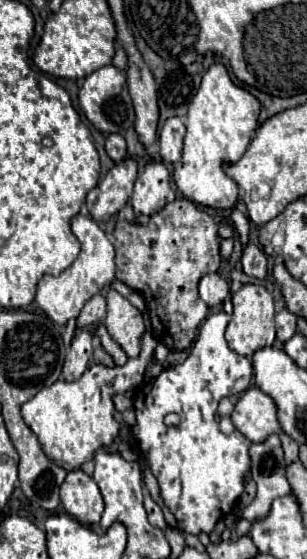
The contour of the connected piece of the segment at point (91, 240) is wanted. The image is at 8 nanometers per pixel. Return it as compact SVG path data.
M76 215L70 221L72 225L72 233L78 237L78 241L82 243L82 251L76 257L76 261L64 269L58 277L54 275L44 275L38 283L38 291L36 291L36 303L38 307L48 313L48 317L58 323L58 325L66 325L68 319L78 317L78 313L82 311L82 307L94 297L98 295L112 279L116 273L116 263L114 263L114 245L110 243L110 239L106 237L106 233L98 227L98 223L90 217L90 215Z

